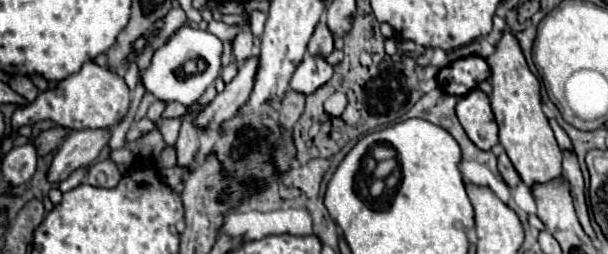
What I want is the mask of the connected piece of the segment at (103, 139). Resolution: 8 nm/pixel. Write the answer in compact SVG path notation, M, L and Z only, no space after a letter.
M82 129L74 131L56 153L48 179L60 183L66 179L74 169L92 165L104 145L110 141L110 129Z

